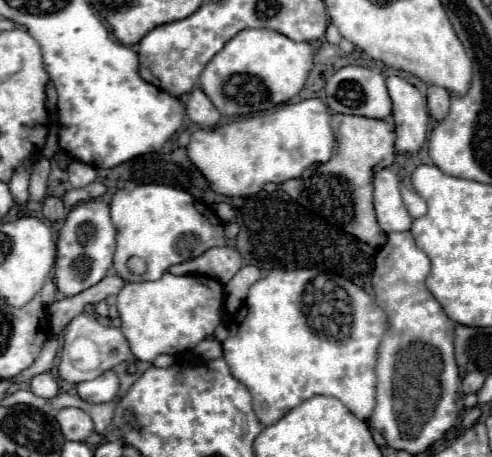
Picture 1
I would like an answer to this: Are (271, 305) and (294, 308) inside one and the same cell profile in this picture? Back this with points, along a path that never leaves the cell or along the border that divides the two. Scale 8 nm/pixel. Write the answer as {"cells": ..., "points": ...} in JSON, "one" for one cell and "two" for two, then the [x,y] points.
{"cells":"one","points":[[276,317]]}

